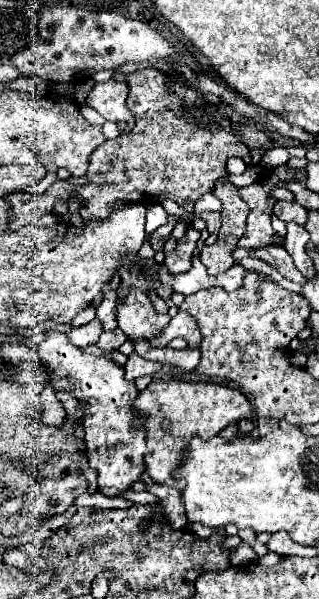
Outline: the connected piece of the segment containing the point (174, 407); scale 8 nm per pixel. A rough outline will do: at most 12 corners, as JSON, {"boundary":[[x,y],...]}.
{"boundary":[[155,379],[135,401],[149,417],[147,475],[177,487],[173,469],[251,403],[231,387]]}

